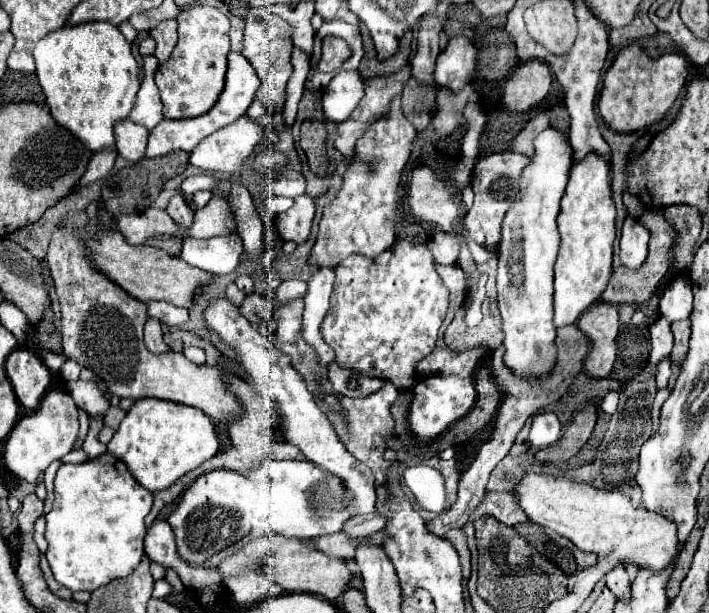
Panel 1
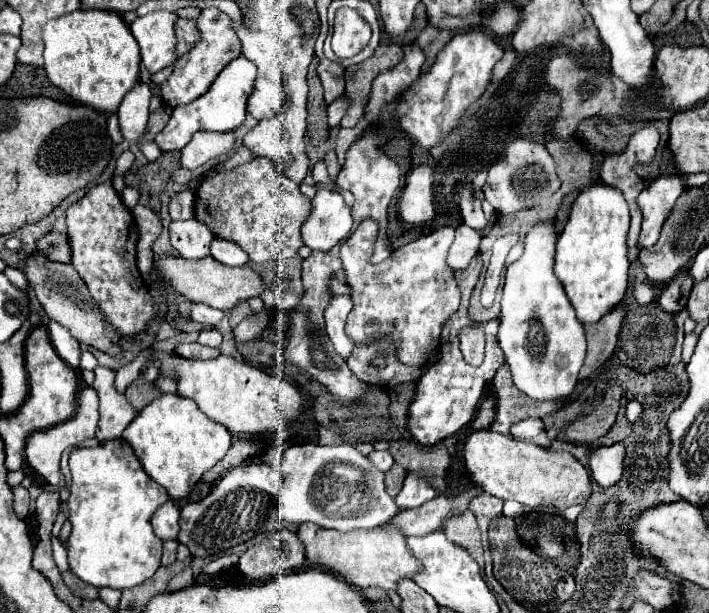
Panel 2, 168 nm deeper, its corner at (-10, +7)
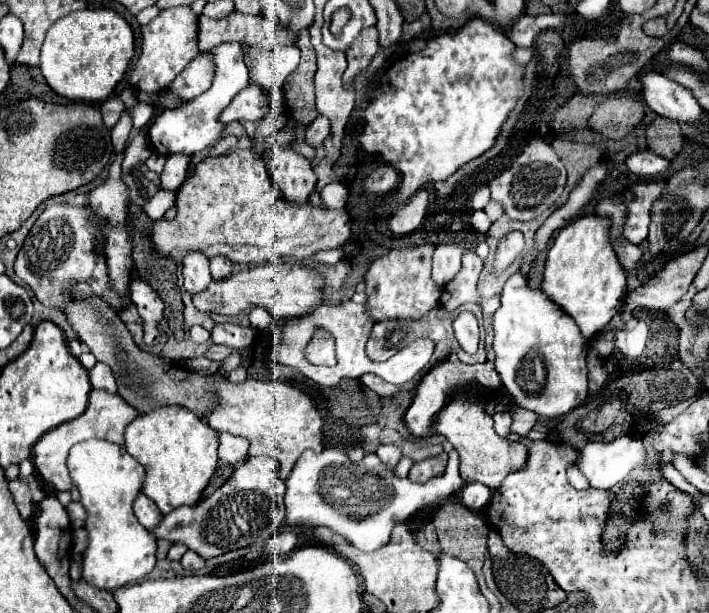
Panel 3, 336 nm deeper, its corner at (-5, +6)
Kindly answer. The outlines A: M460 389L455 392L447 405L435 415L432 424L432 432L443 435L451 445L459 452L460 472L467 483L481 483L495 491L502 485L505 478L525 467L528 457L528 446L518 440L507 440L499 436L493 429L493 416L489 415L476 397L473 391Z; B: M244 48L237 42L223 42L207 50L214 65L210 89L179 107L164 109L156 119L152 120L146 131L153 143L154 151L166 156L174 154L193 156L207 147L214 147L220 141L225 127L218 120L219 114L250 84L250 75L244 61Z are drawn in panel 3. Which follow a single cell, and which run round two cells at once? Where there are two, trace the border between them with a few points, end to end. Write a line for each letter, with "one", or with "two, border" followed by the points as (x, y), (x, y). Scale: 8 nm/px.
A: one
B: one

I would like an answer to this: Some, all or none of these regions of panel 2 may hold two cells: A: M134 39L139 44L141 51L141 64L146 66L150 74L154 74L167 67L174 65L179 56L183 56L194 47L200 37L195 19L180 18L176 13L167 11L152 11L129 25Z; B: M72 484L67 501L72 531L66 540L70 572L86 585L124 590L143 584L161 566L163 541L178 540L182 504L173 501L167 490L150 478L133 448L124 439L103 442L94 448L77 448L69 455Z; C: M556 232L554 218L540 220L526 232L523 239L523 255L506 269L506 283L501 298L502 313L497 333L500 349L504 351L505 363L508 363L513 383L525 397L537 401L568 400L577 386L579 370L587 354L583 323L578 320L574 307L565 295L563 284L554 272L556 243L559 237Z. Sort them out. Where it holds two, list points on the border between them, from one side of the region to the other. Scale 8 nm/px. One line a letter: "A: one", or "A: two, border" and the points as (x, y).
A: two, border (178, 16), (174, 23), (174, 52), (178, 56)
B: two, border (172, 501), (166, 501), (151, 516), (152, 529), (163, 540)
C: one

